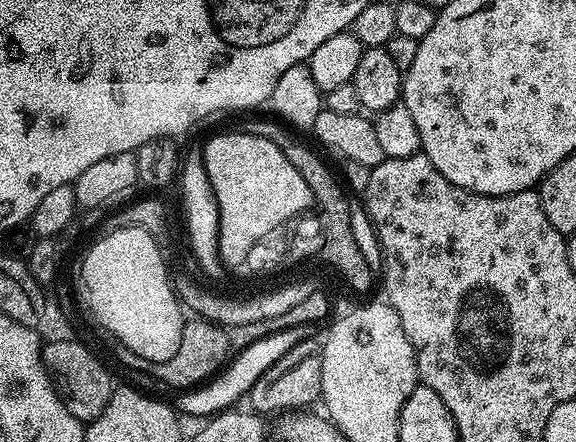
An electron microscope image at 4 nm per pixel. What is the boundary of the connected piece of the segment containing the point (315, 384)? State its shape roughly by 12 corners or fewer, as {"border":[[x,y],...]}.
{"border":[[322,341],[271,362],[247,393],[262,417],[321,400]]}

